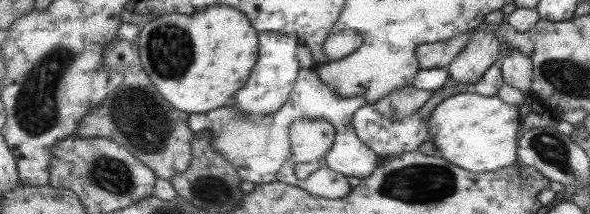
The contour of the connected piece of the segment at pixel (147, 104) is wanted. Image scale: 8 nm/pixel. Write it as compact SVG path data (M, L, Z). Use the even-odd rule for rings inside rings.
M119 40L113 42L106 51L106 62L104 66L110 70L124 73L124 84L107 98L107 102L100 108L95 109L86 119L81 121L78 134L82 138L102 138L108 137L124 145L130 154L137 156L146 166L151 167L157 178L171 179L178 173L186 172L190 162L193 160L192 142L194 137L193 129L189 126L190 116L175 110L166 100L164 95L154 85L152 79L146 74L146 70L141 66L140 54L137 48L138 42L127 42Z

